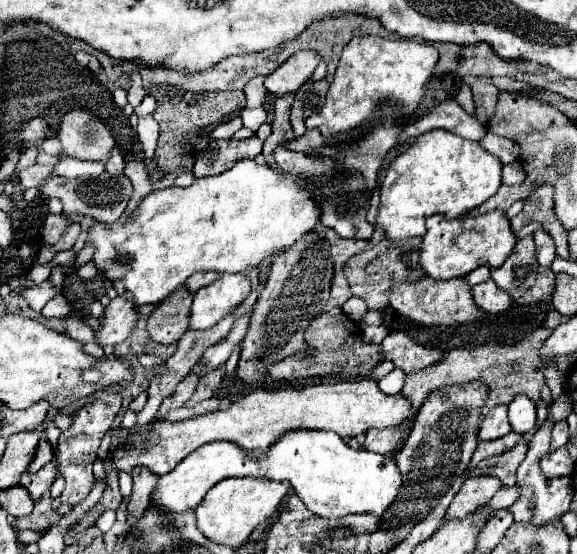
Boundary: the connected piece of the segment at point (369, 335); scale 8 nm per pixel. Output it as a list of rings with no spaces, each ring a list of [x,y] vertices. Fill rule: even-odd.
[[[365,326],[363,328],[363,338],[369,344],[381,344],[387,334],[389,334],[389,330],[385,326]]]

